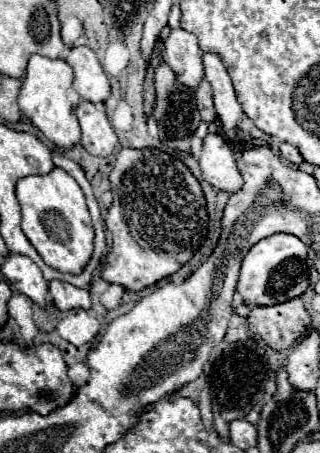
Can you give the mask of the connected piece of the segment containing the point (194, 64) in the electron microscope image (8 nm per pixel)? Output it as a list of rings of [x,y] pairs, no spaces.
[[[171,30],[165,40],[163,60],[171,66],[177,80],[187,88],[197,88],[203,78],[203,52],[197,46],[195,34],[187,30]]]

